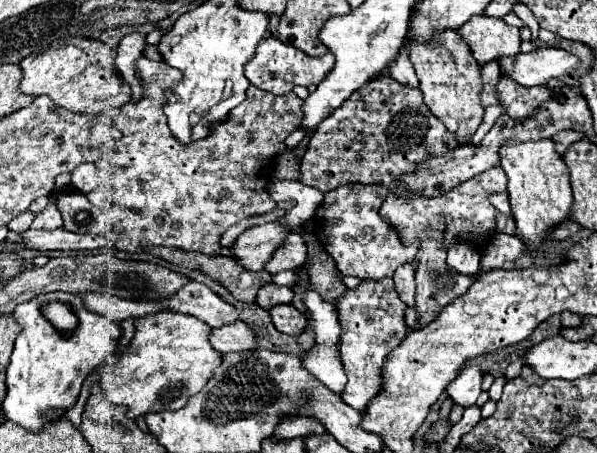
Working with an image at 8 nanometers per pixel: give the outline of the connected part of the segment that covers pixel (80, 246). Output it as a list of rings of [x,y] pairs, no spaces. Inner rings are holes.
[[[28,229],[22,233],[22,245],[36,251],[86,251],[110,245],[102,235],[74,235],[66,229],[54,231],[34,231]]]

